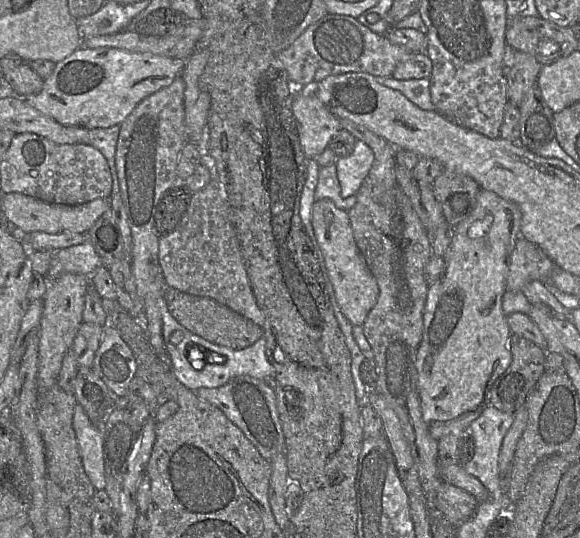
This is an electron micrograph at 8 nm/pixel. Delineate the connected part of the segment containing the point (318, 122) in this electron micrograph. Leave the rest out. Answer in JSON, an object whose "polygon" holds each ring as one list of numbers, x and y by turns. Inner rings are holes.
{"polygon":[[295,91,293,114,302,149,309,159,315,159,342,129,340,119,313,94]]}

